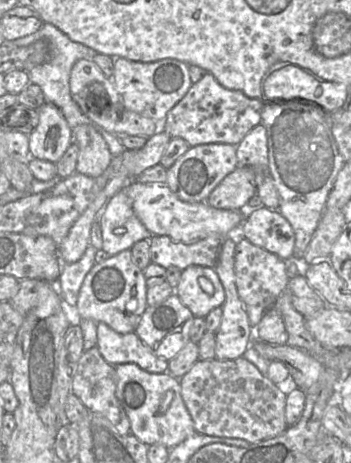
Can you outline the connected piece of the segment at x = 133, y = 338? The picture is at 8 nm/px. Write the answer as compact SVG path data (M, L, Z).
M104 322L97 323L97 347L111 365L135 363L150 373L168 372L168 361L158 357L135 332L120 334Z

